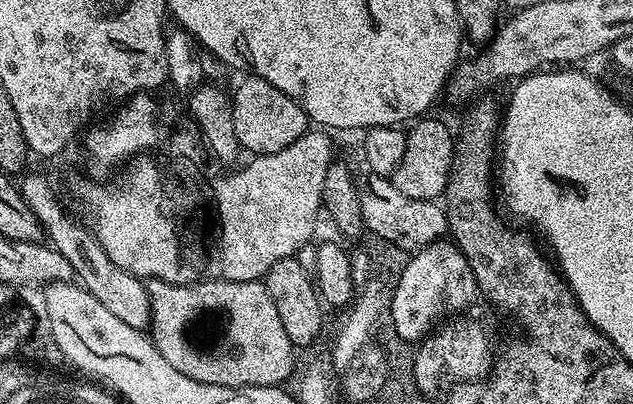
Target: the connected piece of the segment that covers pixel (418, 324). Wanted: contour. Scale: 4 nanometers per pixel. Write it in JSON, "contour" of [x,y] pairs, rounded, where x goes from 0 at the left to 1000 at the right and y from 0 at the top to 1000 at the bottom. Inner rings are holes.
{"contour":[[[712,597],[684,599],[656,621],[633,661],[615,790],[624,797],[626,824],[656,854],[675,837],[682,800],[694,804],[708,785],[724,782],[730,772],[725,767],[741,757],[750,730],[750,678],[728,616]]]}

